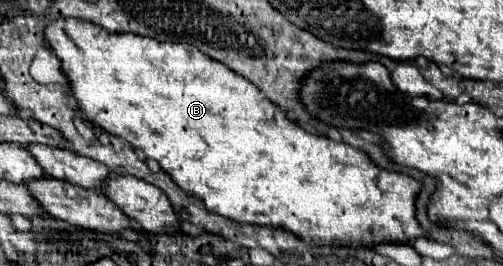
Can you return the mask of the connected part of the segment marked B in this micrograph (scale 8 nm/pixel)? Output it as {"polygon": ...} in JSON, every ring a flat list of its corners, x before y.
{"polygon":[[58,18,58,20,50,22,50,26,46,26,46,30,42,34,44,34,44,42,46,42,48,50,54,56,58,56,58,60,62,64,62,72,64,72,66,84,70,86,70,94,74,94,78,112,82,112,88,122,106,130,110,136,126,140,134,150,140,150,144,154,144,158,156,160,160,164,160,168,166,174,170,174,170,178,174,178,174,182,184,192,194,194,196,198,202,198,204,206,210,212,216,212,220,216,226,216,226,218,242,222,242,224,282,228,282,230,288,230,294,234,300,234,302,240,306,240,310,244,318,244,318,246,320,244,360,246,360,244,372,244,372,242,408,244,410,240,414,240,422,234,422,230,414,218,414,196,420,190,420,184,416,180,412,180,410,176,400,174,400,172,390,172,390,170,378,168,362,150,356,150,344,142,334,142,330,138,316,136,316,134,310,134,310,132,298,128,292,120,286,118,286,114,278,106,268,102,264,98,264,94,258,88,254,88,246,78,238,76,236,72,232,72,230,68,212,60,210,56,202,54,194,46,158,42,158,40,134,36,134,34,112,34,100,26,94,26,94,22,86,22,80,18]]}

